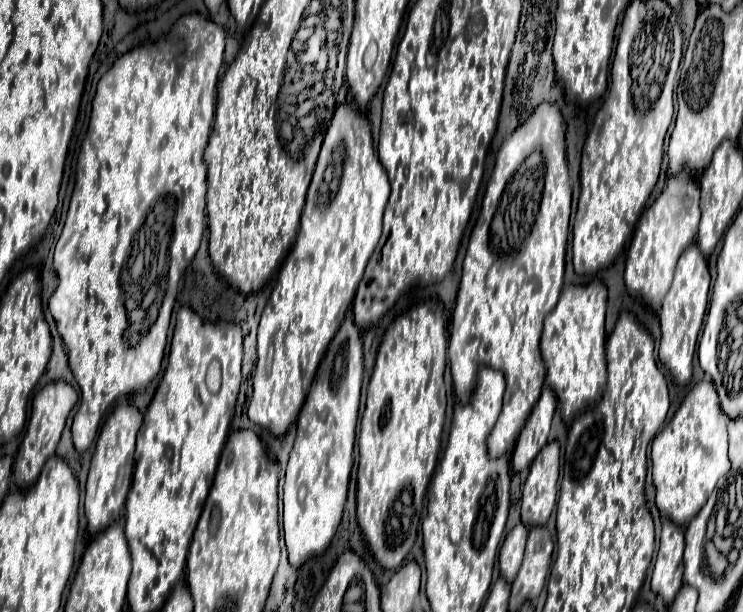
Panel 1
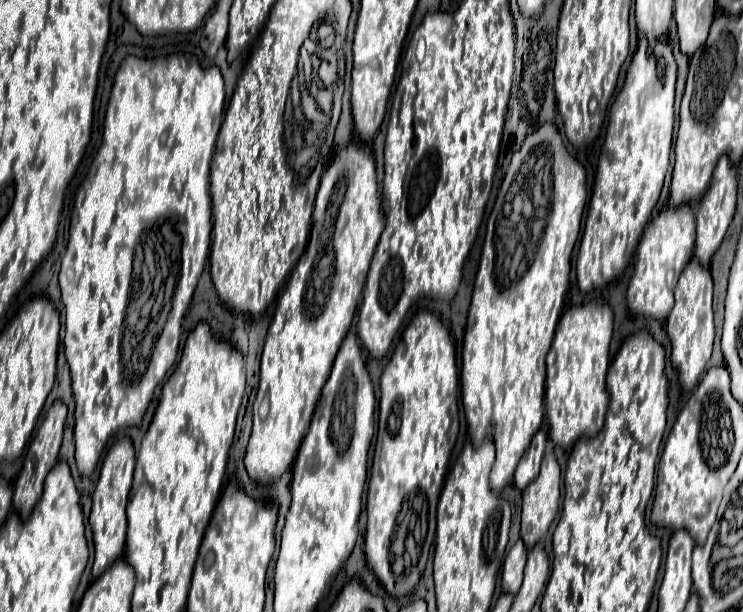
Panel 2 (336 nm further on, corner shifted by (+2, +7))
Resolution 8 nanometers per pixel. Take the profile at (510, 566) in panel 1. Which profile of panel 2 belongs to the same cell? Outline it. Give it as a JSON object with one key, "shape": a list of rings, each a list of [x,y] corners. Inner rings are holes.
{"shape":[[[518,540],[512,550],[508,552],[504,566],[502,566],[502,590],[516,594],[522,586],[522,578],[524,578],[524,566],[526,566],[526,556],[528,550],[524,546],[522,540]]]}

